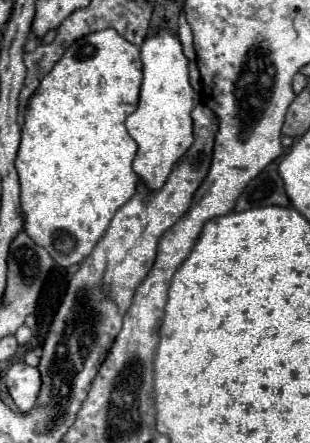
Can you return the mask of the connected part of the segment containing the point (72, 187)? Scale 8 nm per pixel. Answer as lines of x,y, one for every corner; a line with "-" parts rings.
104,29
72,43
28,101
22,143
16,157
24,231
36,245
44,247
60,267
70,267
86,259
106,233
114,213
136,193
138,175
132,163
138,145
128,135
124,121
136,109
140,83
142,63
138,47
114,29

